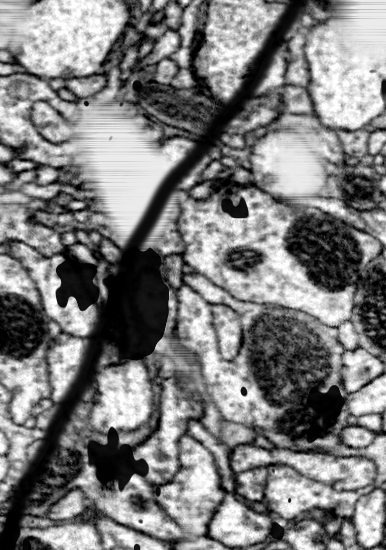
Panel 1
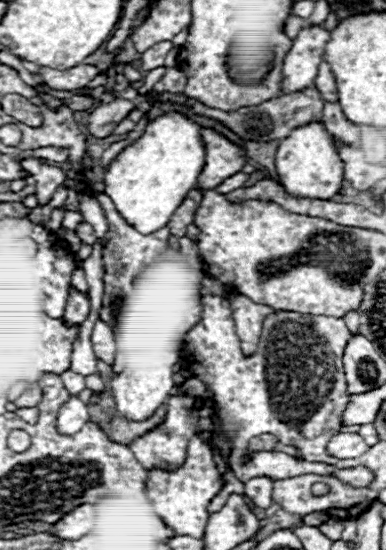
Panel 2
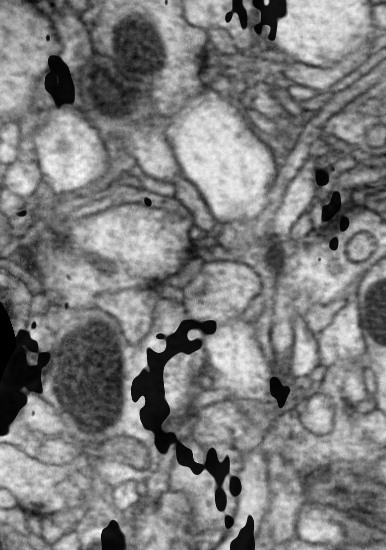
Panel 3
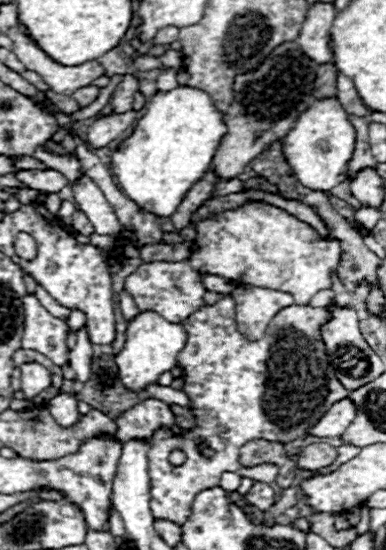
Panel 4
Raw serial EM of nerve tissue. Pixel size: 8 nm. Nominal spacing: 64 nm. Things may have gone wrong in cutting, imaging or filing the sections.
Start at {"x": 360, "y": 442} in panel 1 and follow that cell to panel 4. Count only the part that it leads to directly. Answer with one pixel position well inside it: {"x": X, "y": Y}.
{"x": 312, "y": 458}

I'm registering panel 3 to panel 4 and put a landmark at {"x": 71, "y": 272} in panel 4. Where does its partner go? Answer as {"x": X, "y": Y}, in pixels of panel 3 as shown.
{"x": 314, "y": 272}

